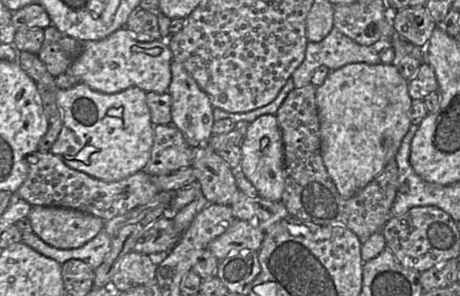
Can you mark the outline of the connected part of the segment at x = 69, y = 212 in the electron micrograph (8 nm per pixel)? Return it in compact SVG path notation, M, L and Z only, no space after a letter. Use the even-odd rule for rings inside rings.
M33 206L28 218L33 233L59 249L82 247L104 228L105 222L79 210L51 206Z

